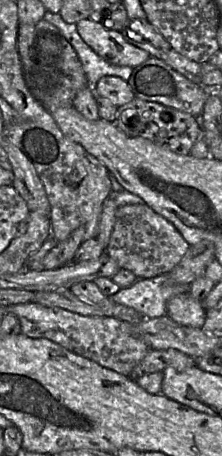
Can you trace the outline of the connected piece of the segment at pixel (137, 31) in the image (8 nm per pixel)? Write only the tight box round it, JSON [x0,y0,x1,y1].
[121,16,172,59]

